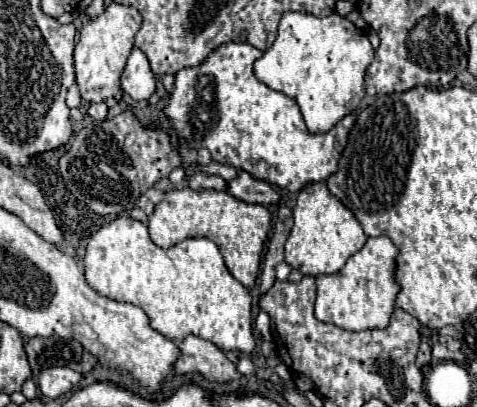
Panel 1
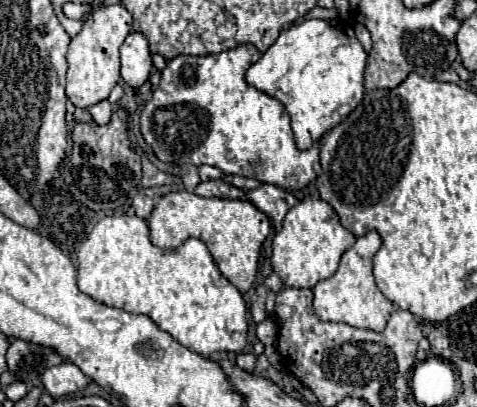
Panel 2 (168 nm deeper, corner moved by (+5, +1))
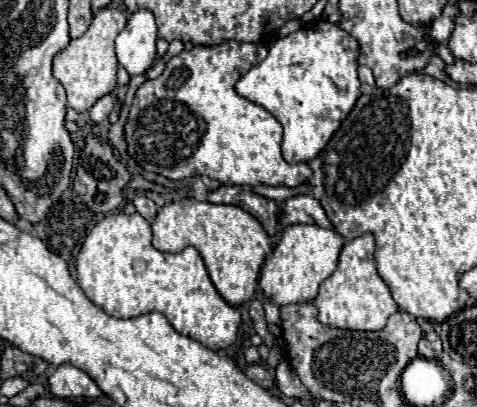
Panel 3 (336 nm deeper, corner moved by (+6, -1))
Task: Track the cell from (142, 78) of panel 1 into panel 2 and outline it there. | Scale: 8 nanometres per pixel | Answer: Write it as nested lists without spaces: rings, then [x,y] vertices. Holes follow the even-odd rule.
[[[131,32],[121,46],[121,78],[133,90],[141,88],[149,80],[151,72],[151,52],[145,36]]]

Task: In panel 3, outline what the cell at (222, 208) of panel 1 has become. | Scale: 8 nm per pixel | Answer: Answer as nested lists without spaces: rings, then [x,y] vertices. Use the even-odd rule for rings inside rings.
[[[194,198],[162,206],[152,222],[152,232],[152,244],[160,252],[182,252],[186,246],[194,246],[204,258],[212,284],[230,306],[242,306],[254,296],[260,268],[266,254],[272,250],[268,234],[260,222],[252,218],[252,214],[240,210],[240,206],[218,206],[210,202],[198,202]]]

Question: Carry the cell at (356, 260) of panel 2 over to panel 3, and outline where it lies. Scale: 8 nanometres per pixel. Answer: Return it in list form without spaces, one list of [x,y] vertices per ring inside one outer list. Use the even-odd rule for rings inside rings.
[[[372,234],[358,236],[344,244],[338,268],[320,284],[318,298],[314,300],[318,308],[318,320],[322,324],[344,330],[382,330],[386,320],[398,312],[398,304],[394,302],[388,284],[378,276],[374,264],[374,246]]]

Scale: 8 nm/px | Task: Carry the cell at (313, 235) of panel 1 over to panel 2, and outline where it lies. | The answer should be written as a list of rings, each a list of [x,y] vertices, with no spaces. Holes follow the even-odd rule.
[[[307,194],[303,200],[299,200],[297,206],[287,212],[281,232],[273,238],[273,272],[279,274],[285,286],[313,288],[317,282],[337,272],[343,252],[349,250],[355,240],[355,234],[339,222],[337,212],[323,198]]]

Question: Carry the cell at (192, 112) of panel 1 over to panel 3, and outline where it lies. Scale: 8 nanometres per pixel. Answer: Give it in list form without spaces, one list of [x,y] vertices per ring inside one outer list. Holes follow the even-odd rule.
[[[228,40],[228,42],[222,42],[218,46],[194,46],[192,50],[184,50],[180,52],[178,56],[174,56],[166,70],[154,78],[154,80],[146,80],[138,90],[136,90],[136,96],[132,100],[132,108],[130,108],[130,114],[128,114],[128,120],[126,120],[126,126],[124,126],[124,136],[126,136],[126,150],[128,150],[128,156],[134,158],[146,172],[154,172],[154,174],[160,174],[164,178],[170,178],[170,180],[186,180],[186,178],[196,178],[196,176],[210,176],[214,180],[220,180],[222,184],[226,186],[260,186],[260,184],[268,184],[268,186],[298,186],[302,182],[306,182],[310,176],[312,176],[312,170],[308,168],[308,164],[300,162],[300,164],[288,164],[284,158],[282,158],[282,152],[280,152],[280,142],[282,142],[282,126],[280,122],[268,112],[264,110],[262,106],[242,98],[236,94],[234,90],[234,84],[258,62],[262,62],[266,58],[268,50],[264,44],[246,44],[246,42],[236,42],[236,40]]]

